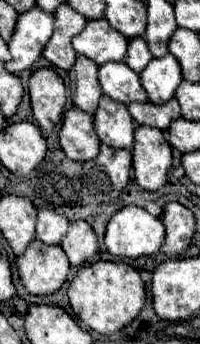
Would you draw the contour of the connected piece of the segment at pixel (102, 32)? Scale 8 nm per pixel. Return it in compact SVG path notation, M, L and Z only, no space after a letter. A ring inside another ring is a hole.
M88 20L86 28L72 38L72 46L78 54L88 56L96 64L104 62L120 62L124 60L124 52L128 50L128 38L120 36L108 20Z

